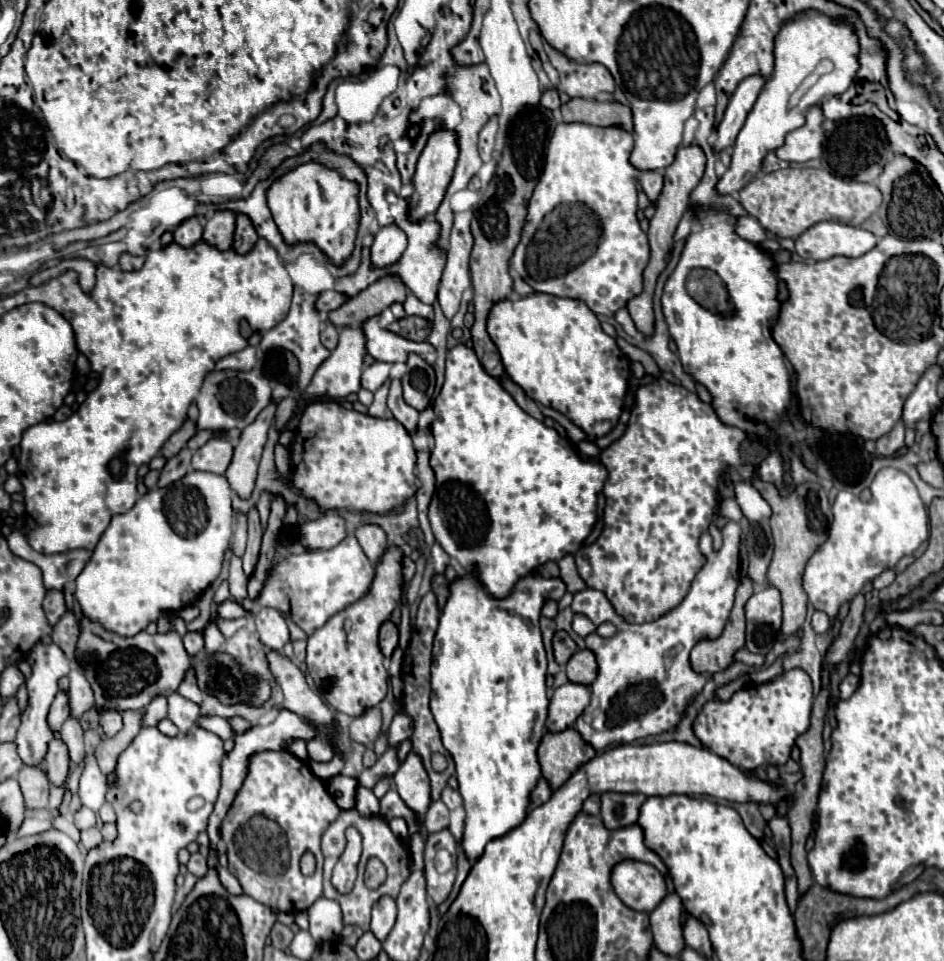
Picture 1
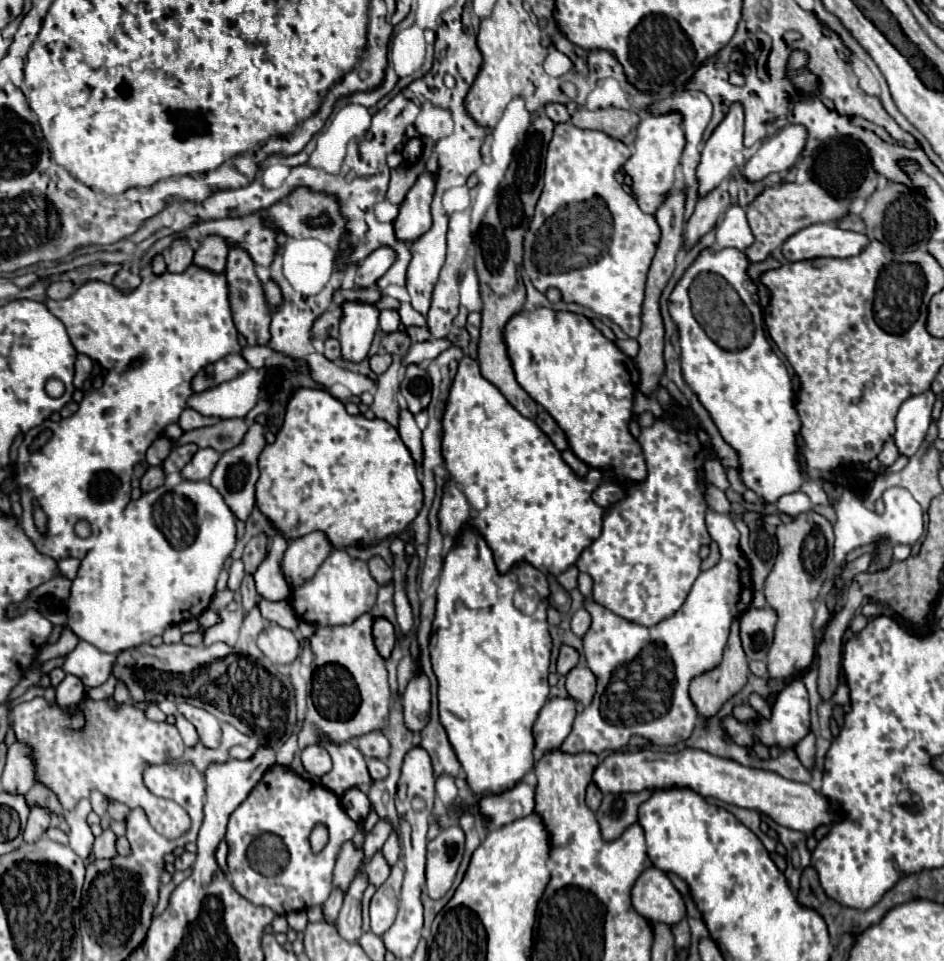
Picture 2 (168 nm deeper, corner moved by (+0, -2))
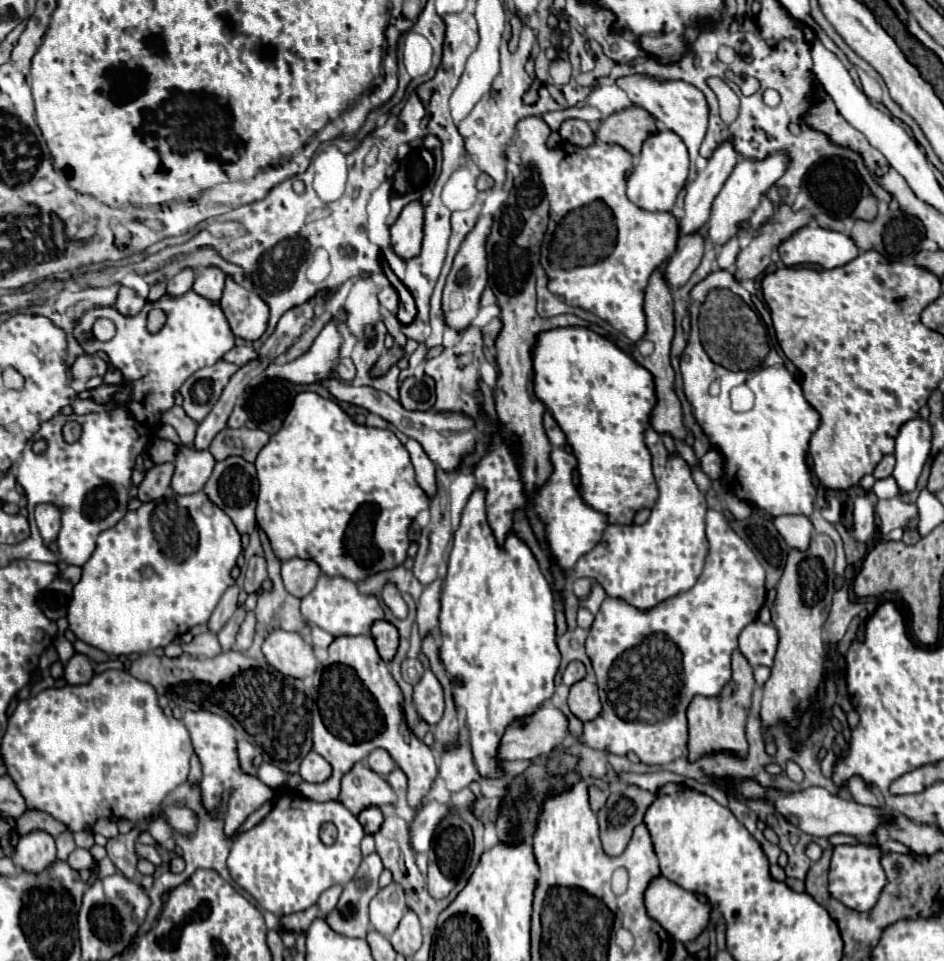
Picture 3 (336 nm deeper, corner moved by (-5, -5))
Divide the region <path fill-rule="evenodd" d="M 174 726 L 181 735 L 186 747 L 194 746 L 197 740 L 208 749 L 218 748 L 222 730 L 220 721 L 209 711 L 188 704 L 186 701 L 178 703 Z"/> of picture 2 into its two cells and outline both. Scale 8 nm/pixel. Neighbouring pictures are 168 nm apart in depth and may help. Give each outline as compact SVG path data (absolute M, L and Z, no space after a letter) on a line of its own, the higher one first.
M186 701L178 703L178 713L183 714L187 720L190 720L198 733L198 740L208 747L208 749L218 748L222 730L220 721L209 711L197 706L188 704Z
M176 714L174 726L176 726L177 731L181 735L183 743L186 744L186 747L194 746L198 740L198 733L196 733L195 726L191 723L190 720L187 720L183 714Z

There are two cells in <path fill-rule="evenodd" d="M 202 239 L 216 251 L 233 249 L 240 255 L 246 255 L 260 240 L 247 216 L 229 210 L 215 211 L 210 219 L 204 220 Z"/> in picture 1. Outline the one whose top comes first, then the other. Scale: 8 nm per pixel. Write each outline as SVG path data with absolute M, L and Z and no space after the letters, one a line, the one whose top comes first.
M215 211L210 219L203 222L204 243L216 249L226 251L232 249L236 228L236 214L229 211Z
M243 214L236 215L236 228L233 237L232 249L240 255L246 255L260 240L255 227Z

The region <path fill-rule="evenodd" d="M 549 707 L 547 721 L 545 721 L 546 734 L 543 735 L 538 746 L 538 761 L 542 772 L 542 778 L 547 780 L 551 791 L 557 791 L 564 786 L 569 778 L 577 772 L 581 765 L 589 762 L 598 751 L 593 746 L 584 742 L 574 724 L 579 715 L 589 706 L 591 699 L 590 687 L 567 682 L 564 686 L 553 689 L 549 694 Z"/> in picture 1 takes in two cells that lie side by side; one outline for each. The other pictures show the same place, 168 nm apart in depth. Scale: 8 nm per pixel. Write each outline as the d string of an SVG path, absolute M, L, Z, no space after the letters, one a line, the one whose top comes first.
M567 682L564 686L553 689L549 699L547 721L545 721L546 732L556 734L574 727L579 715L589 706L590 687Z
M575 727L567 728L567 730L556 734L546 732L538 746L538 761L542 778L547 780L551 791L557 791L558 788L561 788L569 781L569 778L577 772L581 765L589 762L598 753L593 749L593 746L584 742Z

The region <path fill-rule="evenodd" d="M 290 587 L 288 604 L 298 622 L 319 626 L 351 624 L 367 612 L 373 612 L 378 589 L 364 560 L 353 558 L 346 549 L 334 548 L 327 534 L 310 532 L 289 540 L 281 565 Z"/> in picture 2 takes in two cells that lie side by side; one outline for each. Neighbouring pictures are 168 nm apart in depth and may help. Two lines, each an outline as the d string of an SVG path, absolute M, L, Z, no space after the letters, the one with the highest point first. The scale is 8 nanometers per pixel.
M314 531L290 539L281 565L289 587L300 586L311 578L332 551L331 541L324 532Z
M334 548L311 578L308 578L306 582L302 582L300 586L290 587L288 604L290 605L291 614L296 617L298 622L308 622L315 625L315 627L351 624L359 616L374 611L379 587L380 585L371 576L368 565L364 560L351 557L346 549Z

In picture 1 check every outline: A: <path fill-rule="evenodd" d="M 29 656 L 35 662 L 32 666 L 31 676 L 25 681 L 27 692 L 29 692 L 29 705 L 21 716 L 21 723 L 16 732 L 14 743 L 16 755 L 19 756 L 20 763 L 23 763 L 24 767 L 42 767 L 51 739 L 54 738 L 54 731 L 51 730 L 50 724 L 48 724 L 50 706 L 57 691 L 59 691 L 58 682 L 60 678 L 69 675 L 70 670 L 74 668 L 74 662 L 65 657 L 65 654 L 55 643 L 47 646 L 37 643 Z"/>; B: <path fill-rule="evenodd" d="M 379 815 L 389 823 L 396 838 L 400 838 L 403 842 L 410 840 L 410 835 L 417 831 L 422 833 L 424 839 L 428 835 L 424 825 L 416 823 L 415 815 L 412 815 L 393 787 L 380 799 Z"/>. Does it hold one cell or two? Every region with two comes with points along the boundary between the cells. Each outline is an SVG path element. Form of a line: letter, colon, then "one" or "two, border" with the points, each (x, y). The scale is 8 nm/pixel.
A: one
B: two, border (388, 822), (392, 818), (402, 817), (406, 821), (410, 834)

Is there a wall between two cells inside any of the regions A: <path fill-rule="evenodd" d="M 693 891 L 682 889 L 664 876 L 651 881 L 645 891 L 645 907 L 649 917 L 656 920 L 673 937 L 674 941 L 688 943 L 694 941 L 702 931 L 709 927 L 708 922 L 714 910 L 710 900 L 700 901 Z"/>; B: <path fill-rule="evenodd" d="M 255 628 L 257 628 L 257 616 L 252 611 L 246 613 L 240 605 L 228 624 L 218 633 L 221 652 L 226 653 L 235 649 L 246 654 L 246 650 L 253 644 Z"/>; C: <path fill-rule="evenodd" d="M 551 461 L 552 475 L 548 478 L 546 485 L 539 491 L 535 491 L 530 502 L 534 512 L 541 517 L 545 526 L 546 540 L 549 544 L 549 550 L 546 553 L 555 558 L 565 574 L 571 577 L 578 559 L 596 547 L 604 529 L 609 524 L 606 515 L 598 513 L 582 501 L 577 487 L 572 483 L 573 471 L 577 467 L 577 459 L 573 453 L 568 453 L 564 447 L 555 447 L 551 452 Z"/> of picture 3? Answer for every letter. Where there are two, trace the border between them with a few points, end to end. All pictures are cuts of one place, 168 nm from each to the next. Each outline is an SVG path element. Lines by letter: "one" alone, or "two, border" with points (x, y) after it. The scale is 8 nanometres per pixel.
A: one
B: two, border (246, 613), (234, 637), (234, 648)
C: one

